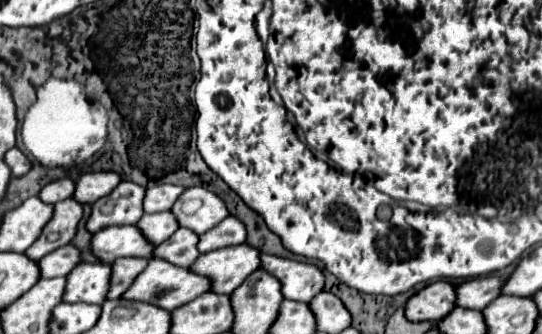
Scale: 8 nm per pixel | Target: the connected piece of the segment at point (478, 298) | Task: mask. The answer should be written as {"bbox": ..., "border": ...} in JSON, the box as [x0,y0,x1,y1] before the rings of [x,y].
{"bbox":[456,275,506,311],"border":[[[496,275],[470,279],[458,287],[456,305],[466,307],[466,309],[478,309],[478,311],[486,309],[490,301],[502,295],[504,283],[506,283],[506,277],[496,277]]]}

